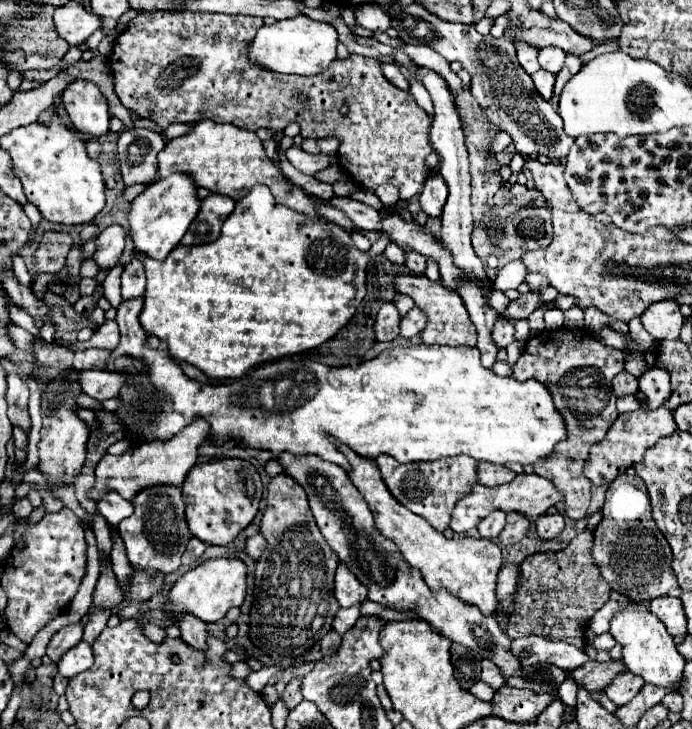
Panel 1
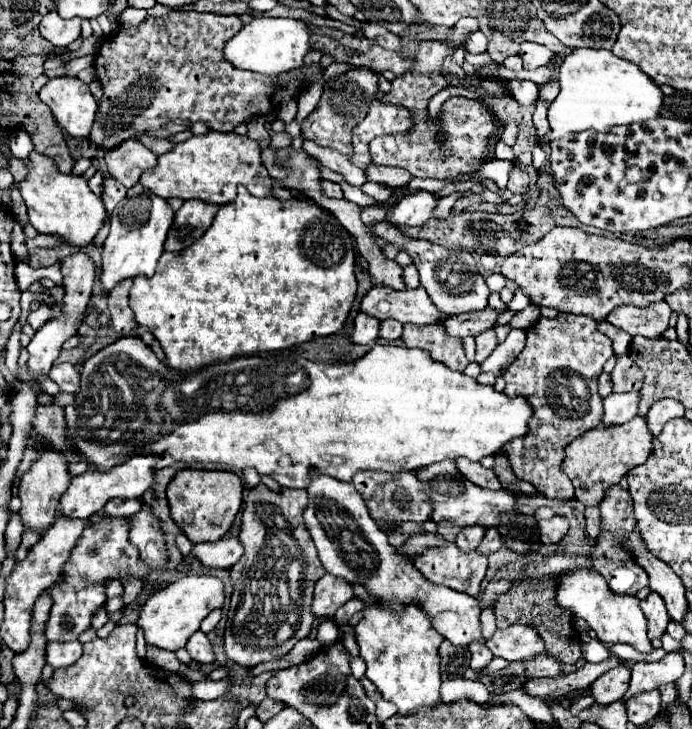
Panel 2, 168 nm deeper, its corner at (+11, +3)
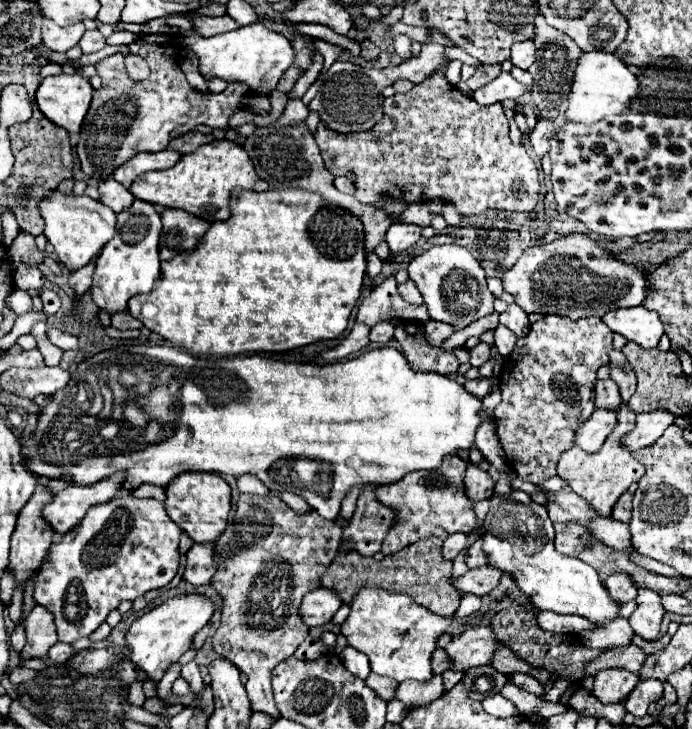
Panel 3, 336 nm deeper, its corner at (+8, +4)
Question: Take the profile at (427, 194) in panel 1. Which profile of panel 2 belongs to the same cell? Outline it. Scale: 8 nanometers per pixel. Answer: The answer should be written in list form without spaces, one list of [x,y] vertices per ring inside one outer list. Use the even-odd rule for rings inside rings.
[[[409,191],[393,207],[389,223],[393,225],[413,225],[419,227],[431,219],[437,207],[437,197],[429,191]]]

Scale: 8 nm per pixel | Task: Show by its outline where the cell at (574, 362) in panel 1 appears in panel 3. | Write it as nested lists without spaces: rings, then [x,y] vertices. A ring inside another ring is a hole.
[[[544,316],[536,324],[530,326],[530,332],[518,338],[510,358],[504,360],[504,370],[500,378],[502,402],[494,412],[494,424],[498,440],[504,448],[508,466],[528,482],[544,482],[546,478],[556,474],[556,464],[560,456],[574,446],[574,432],[580,424],[584,424],[594,412],[594,384],[596,370],[608,364],[608,352],[612,350],[612,330],[600,318],[582,318],[570,320],[564,316]]]

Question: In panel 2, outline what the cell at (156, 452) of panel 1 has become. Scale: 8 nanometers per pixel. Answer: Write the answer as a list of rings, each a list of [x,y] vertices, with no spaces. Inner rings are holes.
[[[133,455],[129,461],[119,463],[107,471],[99,471],[99,469],[89,469],[77,477],[71,479],[69,489],[63,493],[61,503],[59,503],[59,511],[65,513],[67,517],[79,517],[79,519],[87,519],[93,513],[101,511],[105,501],[109,499],[139,499],[147,489],[151,489],[155,485],[155,465],[159,461],[159,455]]]

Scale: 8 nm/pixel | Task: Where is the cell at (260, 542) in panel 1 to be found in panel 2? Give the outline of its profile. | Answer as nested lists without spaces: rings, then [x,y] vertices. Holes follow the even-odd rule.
[[[227,537],[213,543],[199,543],[191,555],[209,567],[233,567],[241,559],[243,547],[237,537]]]

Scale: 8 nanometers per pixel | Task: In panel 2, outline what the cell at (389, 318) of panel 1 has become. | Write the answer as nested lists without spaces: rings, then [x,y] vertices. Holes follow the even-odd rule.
[[[361,311],[355,317],[355,327],[353,327],[351,341],[359,343],[359,345],[371,345],[373,341],[379,339],[379,325],[381,325],[381,321],[377,317],[371,317],[371,315]]]

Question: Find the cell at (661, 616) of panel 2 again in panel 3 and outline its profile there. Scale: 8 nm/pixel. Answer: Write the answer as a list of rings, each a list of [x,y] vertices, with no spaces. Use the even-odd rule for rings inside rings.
[[[640,588],[636,596],[636,610],[628,618],[632,630],[644,640],[654,640],[660,632],[664,618],[664,608],[660,604],[660,594],[648,588]]]

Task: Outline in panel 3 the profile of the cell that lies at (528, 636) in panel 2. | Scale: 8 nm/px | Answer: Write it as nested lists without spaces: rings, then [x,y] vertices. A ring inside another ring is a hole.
[[[468,628],[464,634],[452,638],[452,642],[444,648],[448,658],[452,660],[452,670],[466,672],[468,668],[490,664],[490,658],[500,642],[492,636],[492,628]]]

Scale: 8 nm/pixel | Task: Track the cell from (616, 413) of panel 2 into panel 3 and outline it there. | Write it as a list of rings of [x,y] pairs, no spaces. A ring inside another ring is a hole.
[[[602,408],[594,410],[592,418],[576,430],[574,444],[580,446],[584,452],[598,452],[608,434],[614,430],[616,416],[618,412],[604,412]]]

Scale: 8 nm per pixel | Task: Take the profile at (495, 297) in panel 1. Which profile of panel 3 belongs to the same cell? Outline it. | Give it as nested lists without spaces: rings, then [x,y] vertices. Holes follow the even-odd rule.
[[[386,278],[380,286],[376,286],[364,302],[358,306],[356,320],[368,326],[376,326],[382,320],[416,320],[418,324],[428,322],[428,312],[422,306],[412,306],[404,302],[396,290],[396,280]]]

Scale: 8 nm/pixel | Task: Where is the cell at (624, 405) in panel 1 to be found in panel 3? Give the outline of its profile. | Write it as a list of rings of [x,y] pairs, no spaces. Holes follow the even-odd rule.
[[[620,350],[610,352],[610,378],[618,384],[620,396],[624,402],[630,400],[630,396],[636,392],[636,374],[632,372],[632,366],[628,360],[624,360],[624,354]]]

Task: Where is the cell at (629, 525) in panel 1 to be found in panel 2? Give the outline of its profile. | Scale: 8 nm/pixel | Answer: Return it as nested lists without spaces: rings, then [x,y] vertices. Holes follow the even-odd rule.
[[[613,485],[605,491],[605,497],[599,505],[601,511],[601,533],[599,539],[593,545],[591,551],[591,565],[593,569],[603,575],[611,587],[611,591],[615,593],[625,593],[625,595],[635,595],[637,591],[645,589],[649,585],[649,577],[645,573],[645,569],[635,561],[633,553],[629,553],[623,545],[621,545],[621,537],[629,535],[635,531],[635,515],[633,515],[633,501],[631,501],[631,493],[627,489],[623,489],[621,485]]]

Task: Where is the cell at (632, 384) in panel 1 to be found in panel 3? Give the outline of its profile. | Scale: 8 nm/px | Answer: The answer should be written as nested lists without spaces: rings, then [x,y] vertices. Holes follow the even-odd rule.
[[[598,380],[596,382],[596,390],[594,390],[594,402],[596,408],[604,408],[604,410],[616,410],[622,404],[620,392],[614,384],[614,380]]]

